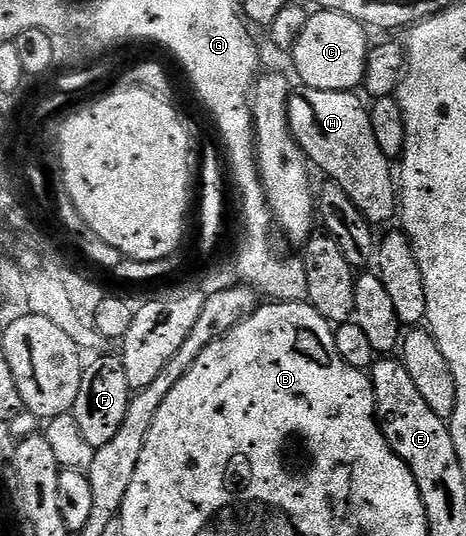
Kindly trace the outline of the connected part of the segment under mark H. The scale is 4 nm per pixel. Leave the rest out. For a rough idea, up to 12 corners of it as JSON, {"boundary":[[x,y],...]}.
{"boundary":[[303,86],[289,132],[370,224],[399,211],[390,156],[353,91]]}

